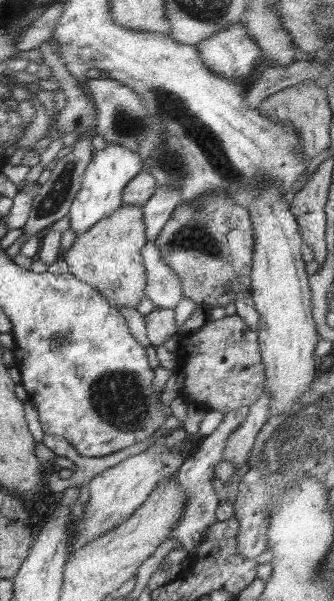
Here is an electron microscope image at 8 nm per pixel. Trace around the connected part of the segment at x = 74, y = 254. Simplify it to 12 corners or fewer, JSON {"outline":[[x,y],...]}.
{"outline":[[142,206],[76,236],[59,258],[118,310],[147,295]]}

